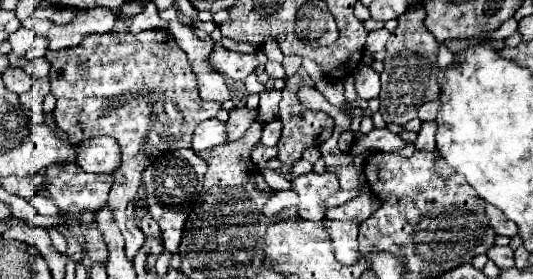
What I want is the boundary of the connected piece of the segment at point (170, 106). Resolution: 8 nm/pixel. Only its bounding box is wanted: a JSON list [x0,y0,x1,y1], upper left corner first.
[48,31,220,261]

